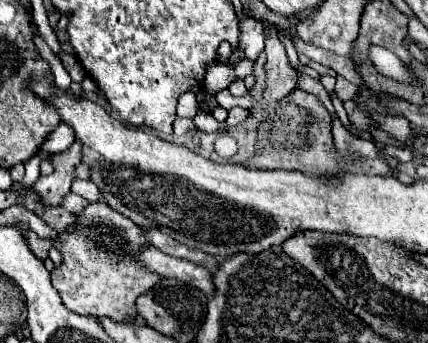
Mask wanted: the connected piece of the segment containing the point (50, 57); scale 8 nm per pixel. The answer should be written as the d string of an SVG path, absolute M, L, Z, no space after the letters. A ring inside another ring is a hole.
M34 24L34 30L36 30L36 36L34 36L34 46L36 46L36 50L40 52L40 56L42 56L42 58L50 64L50 70L52 70L52 76L54 76L56 86L58 86L58 88L68 88L68 86L72 84L72 80L70 80L68 72L62 68L60 60L52 54L52 50L48 48L48 44L42 40L42 36L40 36L40 32L38 32L38 26L36 26L36 24Z

